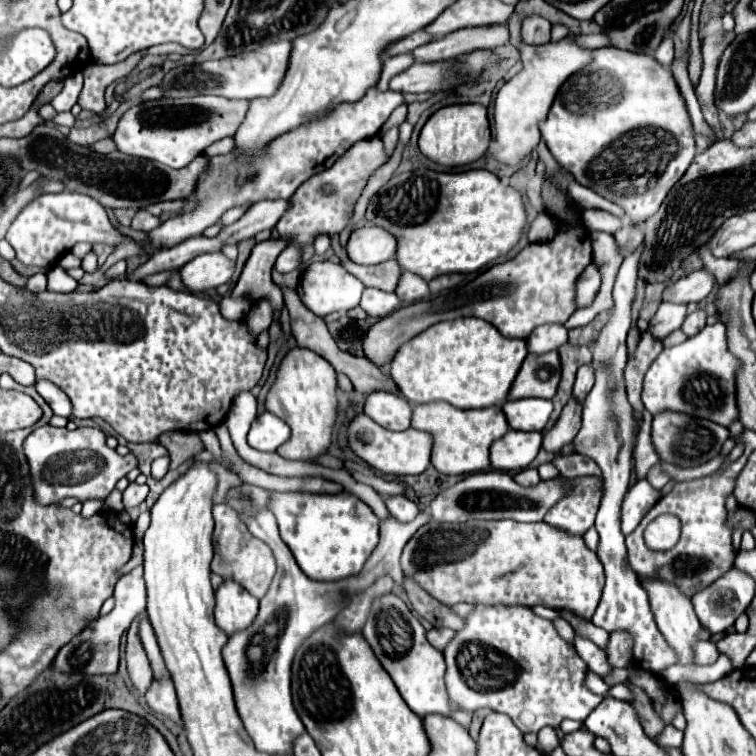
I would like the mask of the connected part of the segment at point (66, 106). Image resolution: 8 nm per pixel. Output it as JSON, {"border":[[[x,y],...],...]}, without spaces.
{"border":[[[74,73],[64,79],[62,91],[50,101],[50,105],[60,113],[60,111],[70,111],[72,105],[78,101],[78,95],[82,91],[82,73]]]}

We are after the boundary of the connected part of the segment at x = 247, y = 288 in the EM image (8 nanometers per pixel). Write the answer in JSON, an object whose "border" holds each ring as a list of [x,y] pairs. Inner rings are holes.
{"border":[[[280,237],[280,239],[268,239],[262,243],[256,243],[242,273],[240,279],[232,291],[234,297],[252,297],[254,301],[266,297],[274,309],[280,309],[284,305],[282,291],[278,285],[272,283],[272,267],[282,249],[290,245],[290,239]]]}

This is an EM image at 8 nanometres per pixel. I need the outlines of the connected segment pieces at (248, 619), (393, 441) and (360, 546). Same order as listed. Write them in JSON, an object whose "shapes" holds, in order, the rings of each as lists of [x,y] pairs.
{"shapes":[[[[222,581],[216,589],[216,625],[228,635],[246,629],[258,613],[258,599],[246,593],[236,581]]],[[[356,415],[348,425],[346,441],[362,461],[378,471],[384,471],[386,475],[420,475],[430,465],[432,437],[412,427],[406,431],[388,431],[384,427],[378,427],[370,417]]],[[[272,491],[268,507],[276,515],[282,541],[290,547],[298,567],[310,579],[338,581],[356,575],[378,545],[380,521],[372,509],[352,493],[314,495]]]]}

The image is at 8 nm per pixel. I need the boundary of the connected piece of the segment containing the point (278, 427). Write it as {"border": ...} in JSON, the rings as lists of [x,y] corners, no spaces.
{"border":[[[272,413],[254,419],[248,431],[248,445],[258,451],[276,451],[290,437],[288,425]]]}

